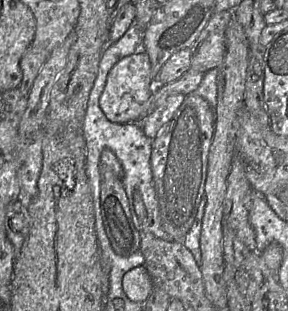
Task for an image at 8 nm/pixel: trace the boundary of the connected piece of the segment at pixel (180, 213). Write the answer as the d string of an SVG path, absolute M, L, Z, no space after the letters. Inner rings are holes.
M190 93L152 140L151 171L159 203L161 225L172 241L183 241L204 214L208 155L215 130L215 110L200 95Z

